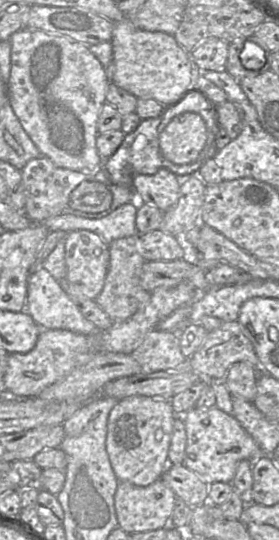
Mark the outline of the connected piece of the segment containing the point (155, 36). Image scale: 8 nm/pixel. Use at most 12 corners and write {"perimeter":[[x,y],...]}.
{"perimeter":[[114,22],[111,83],[161,104],[195,84],[171,34]]}

